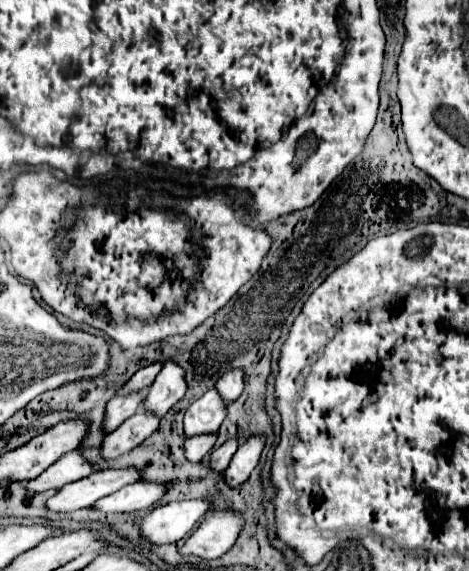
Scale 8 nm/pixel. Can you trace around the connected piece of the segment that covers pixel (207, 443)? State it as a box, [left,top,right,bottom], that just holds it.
[185,435,217,463]

